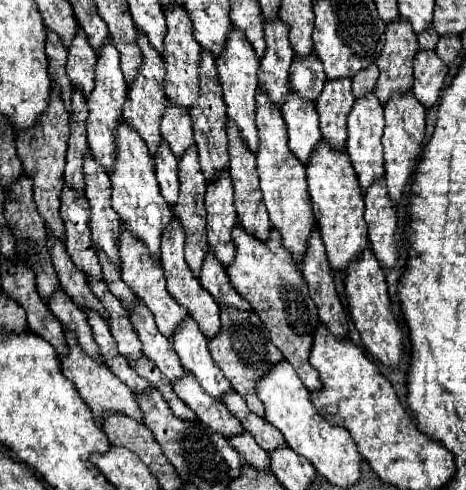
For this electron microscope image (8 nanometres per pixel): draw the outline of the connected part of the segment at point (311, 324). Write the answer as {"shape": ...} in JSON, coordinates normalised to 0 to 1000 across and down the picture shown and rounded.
{"shape":[[[509,455],[496,484],[509,508],[500,537],[487,545],[487,561],[500,586],[534,614],[539,631],[560,647],[564,663],[577,676],[582,700],[629,745],[650,786],[663,798],[685,798],[689,794],[685,765],[663,741],[663,716],[672,704],[672,680],[685,663],[685,643],[672,610],[663,606],[663,590],[659,590],[659,578],[650,573],[642,545],[629,537],[624,516],[603,496],[603,480],[582,467],[577,488],[560,492],[534,480]]]}

